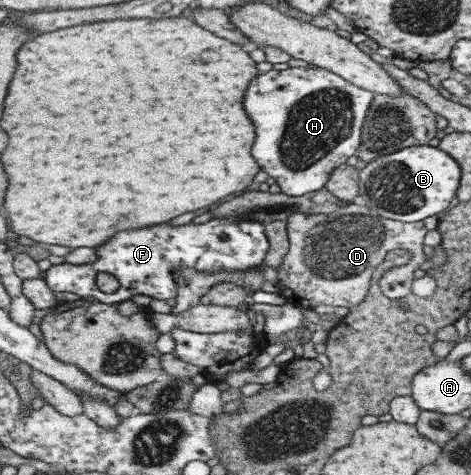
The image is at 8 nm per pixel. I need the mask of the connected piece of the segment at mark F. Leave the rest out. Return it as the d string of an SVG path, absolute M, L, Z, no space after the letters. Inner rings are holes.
M212 218L208 222L173 226L169 223L149 229L129 229L117 233L107 245L97 246L99 259L93 263L73 265L61 263L51 266L43 279L55 292L76 293L81 299L97 298L100 303L114 305L130 300L135 295L147 295L152 299L178 297L177 281L173 272L177 268L195 268L199 272L217 274L225 272L247 272L266 261L270 251L269 239L262 222L243 218ZM104 272L113 275L120 287L112 293L103 293L97 287L97 275Z

